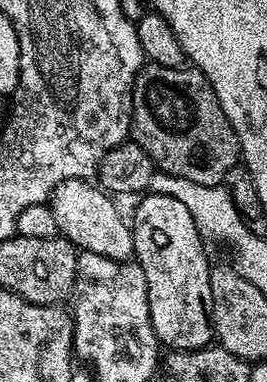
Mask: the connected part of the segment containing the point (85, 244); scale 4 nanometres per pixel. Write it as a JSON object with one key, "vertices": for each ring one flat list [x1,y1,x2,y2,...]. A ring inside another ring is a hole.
{"vertices":[[83,177,66,178,55,183,56,191,50,199,50,207,57,220,57,228,77,251,89,250,98,256,106,256,115,262,126,262,133,257,132,231,129,223,116,211,109,195,99,185,83,182]]}

